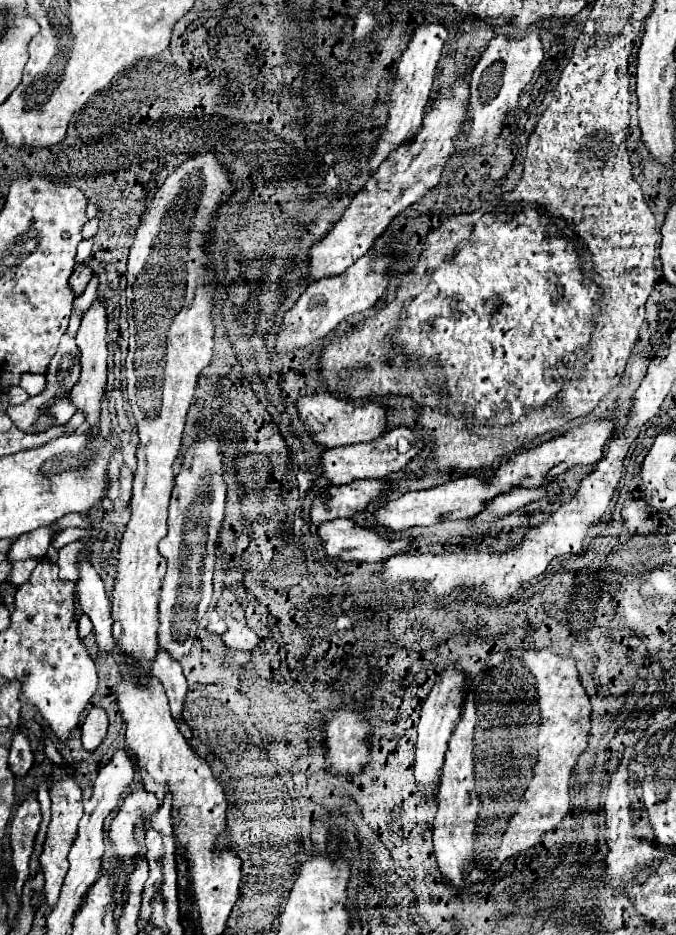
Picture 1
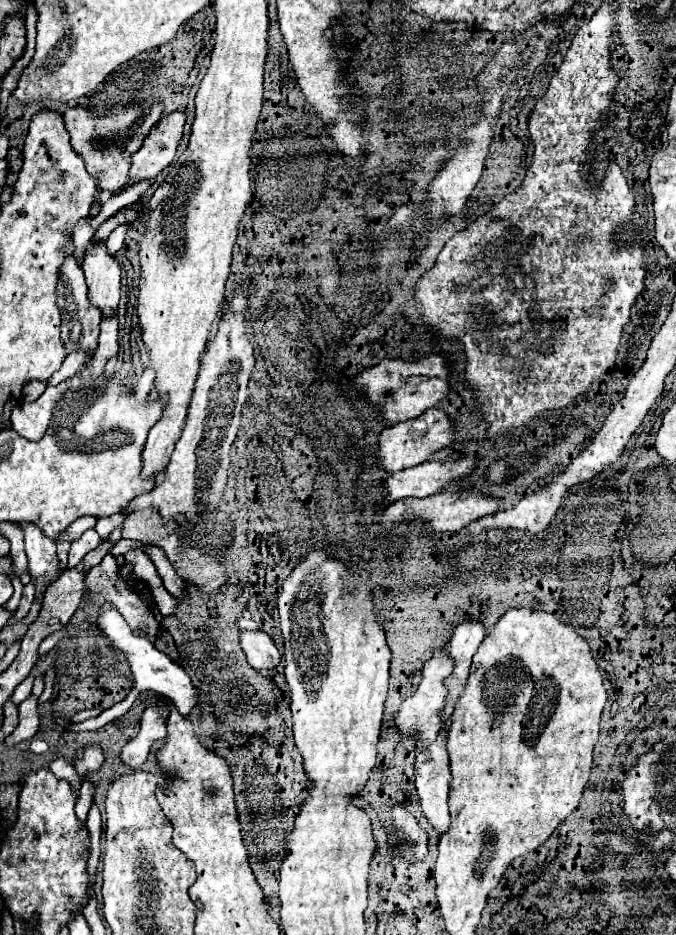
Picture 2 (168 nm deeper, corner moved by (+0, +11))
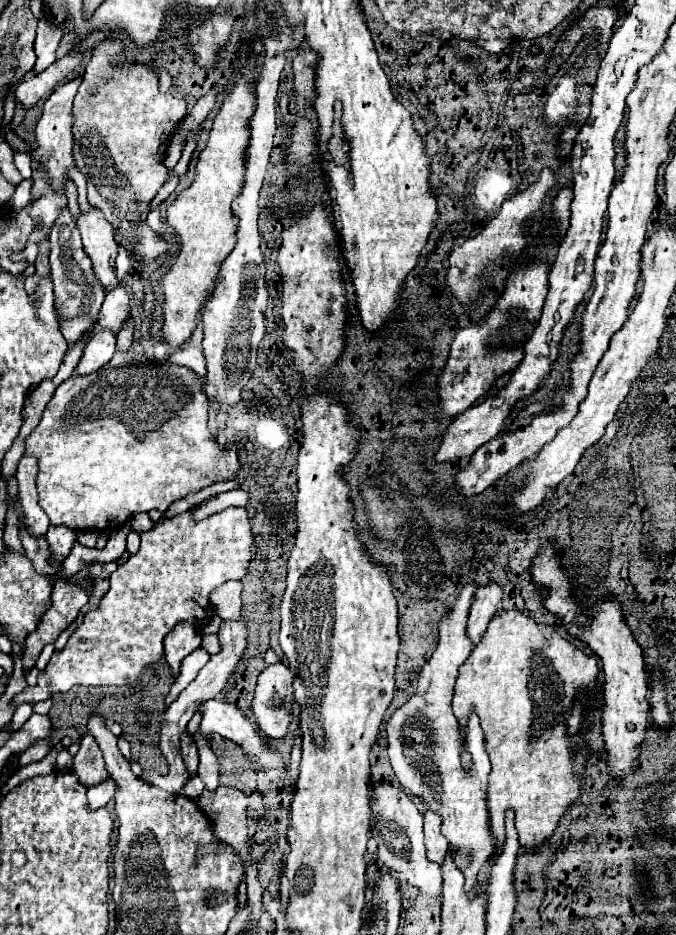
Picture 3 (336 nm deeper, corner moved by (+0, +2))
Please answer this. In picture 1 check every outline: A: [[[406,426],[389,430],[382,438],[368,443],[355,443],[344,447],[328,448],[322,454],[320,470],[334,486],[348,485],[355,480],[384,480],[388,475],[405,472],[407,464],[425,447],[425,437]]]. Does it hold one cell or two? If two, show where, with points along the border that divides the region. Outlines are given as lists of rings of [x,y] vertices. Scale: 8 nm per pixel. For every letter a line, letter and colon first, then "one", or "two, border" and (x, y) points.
A: one

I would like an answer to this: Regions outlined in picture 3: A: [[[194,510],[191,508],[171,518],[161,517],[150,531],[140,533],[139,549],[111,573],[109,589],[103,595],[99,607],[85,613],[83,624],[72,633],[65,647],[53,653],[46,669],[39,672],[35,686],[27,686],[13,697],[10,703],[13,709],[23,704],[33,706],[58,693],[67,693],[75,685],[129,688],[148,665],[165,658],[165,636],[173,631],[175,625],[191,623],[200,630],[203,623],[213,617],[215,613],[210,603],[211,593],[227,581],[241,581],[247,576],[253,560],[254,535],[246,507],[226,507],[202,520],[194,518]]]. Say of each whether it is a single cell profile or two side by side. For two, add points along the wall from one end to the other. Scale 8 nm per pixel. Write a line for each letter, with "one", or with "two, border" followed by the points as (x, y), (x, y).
A: one

